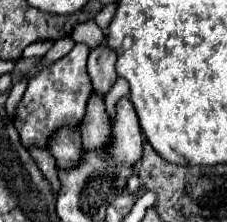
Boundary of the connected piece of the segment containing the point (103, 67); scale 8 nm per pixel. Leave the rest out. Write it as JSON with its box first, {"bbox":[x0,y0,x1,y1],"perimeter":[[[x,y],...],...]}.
{"bbox":[87,45,117,95],"perimeter":[[[101,45],[89,53],[87,69],[89,69],[91,83],[93,83],[93,91],[107,95],[109,87],[115,85],[115,81],[117,81],[115,61],[117,61],[117,57],[107,45]]]}

